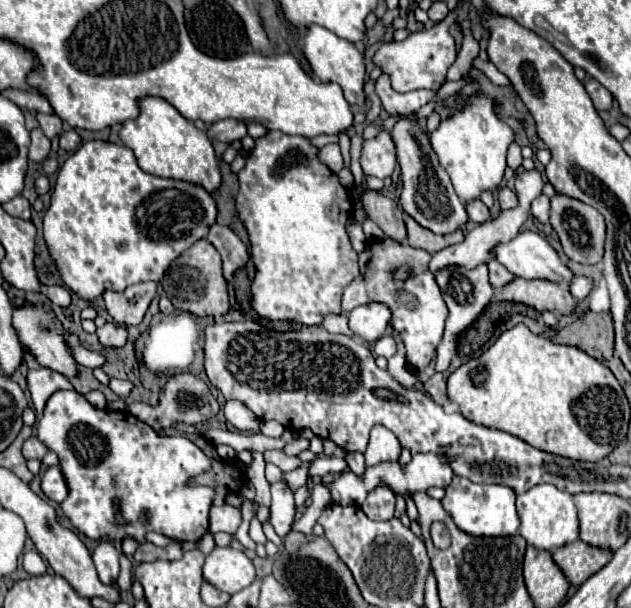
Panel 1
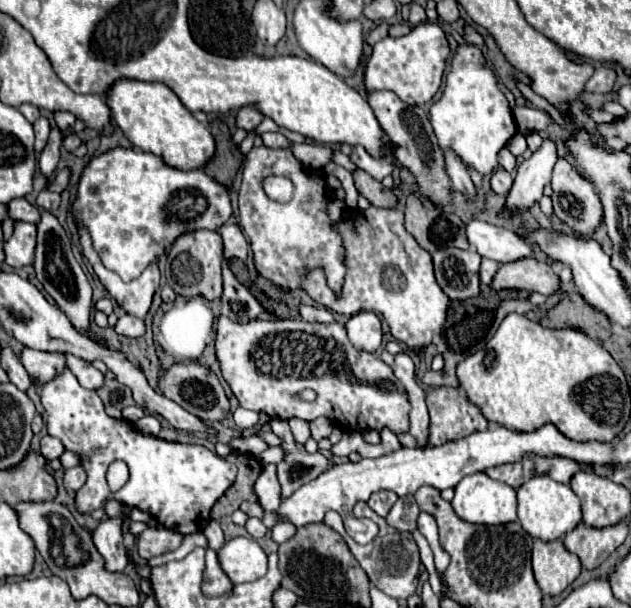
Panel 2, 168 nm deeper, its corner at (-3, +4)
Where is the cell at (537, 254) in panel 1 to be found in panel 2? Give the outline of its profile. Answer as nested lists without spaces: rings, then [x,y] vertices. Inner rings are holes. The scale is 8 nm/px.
[[[473,220],[467,224],[467,238],[483,258],[497,260],[499,264],[523,260],[533,254],[531,246],[517,232],[483,220]]]

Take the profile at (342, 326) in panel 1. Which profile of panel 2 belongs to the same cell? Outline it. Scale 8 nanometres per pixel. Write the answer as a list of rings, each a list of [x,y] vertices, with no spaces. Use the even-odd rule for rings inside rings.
[[[301,306],[299,314],[305,322],[335,322],[333,314],[323,306]]]

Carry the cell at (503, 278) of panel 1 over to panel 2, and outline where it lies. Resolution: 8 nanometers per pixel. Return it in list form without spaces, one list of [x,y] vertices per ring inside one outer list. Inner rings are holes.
[[[483,258],[483,260],[481,260],[481,270],[479,270],[481,282],[483,282],[483,284],[491,284],[491,280],[495,278],[495,272],[497,272],[497,270],[499,270],[499,262],[489,260],[489,258]]]

